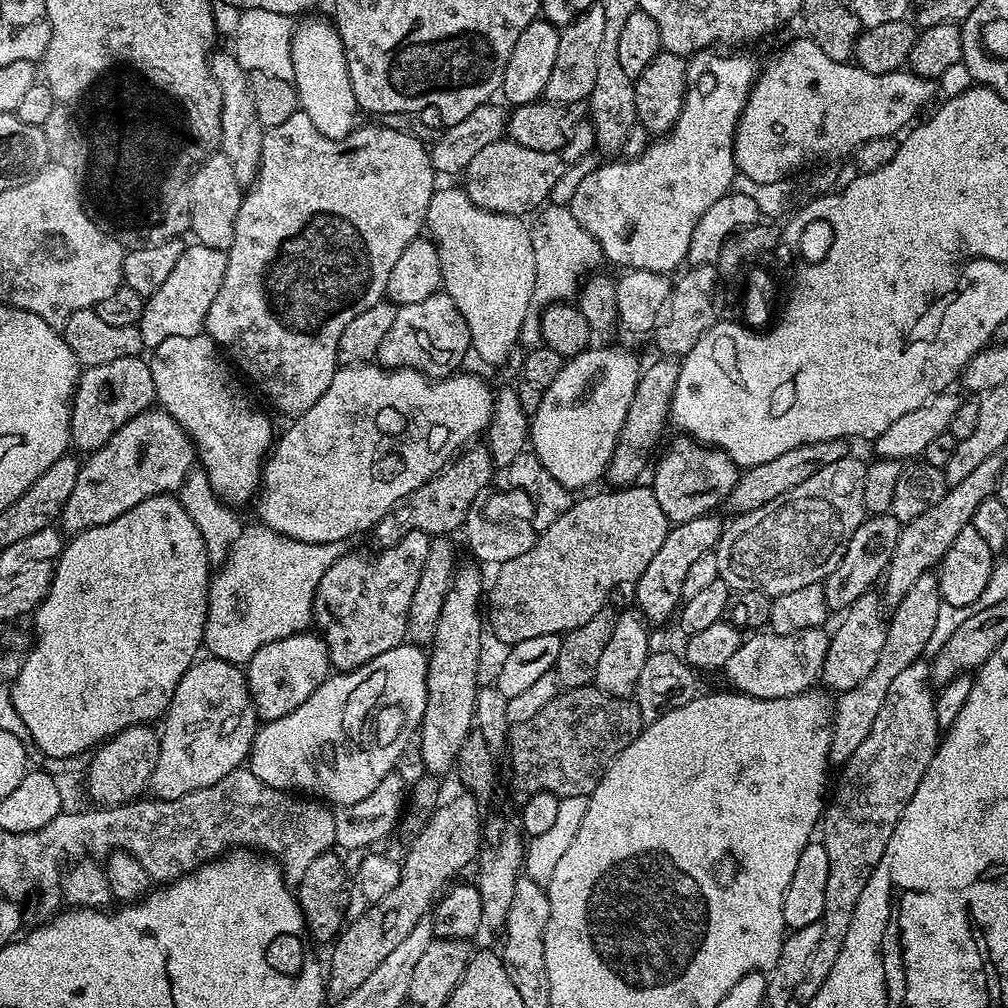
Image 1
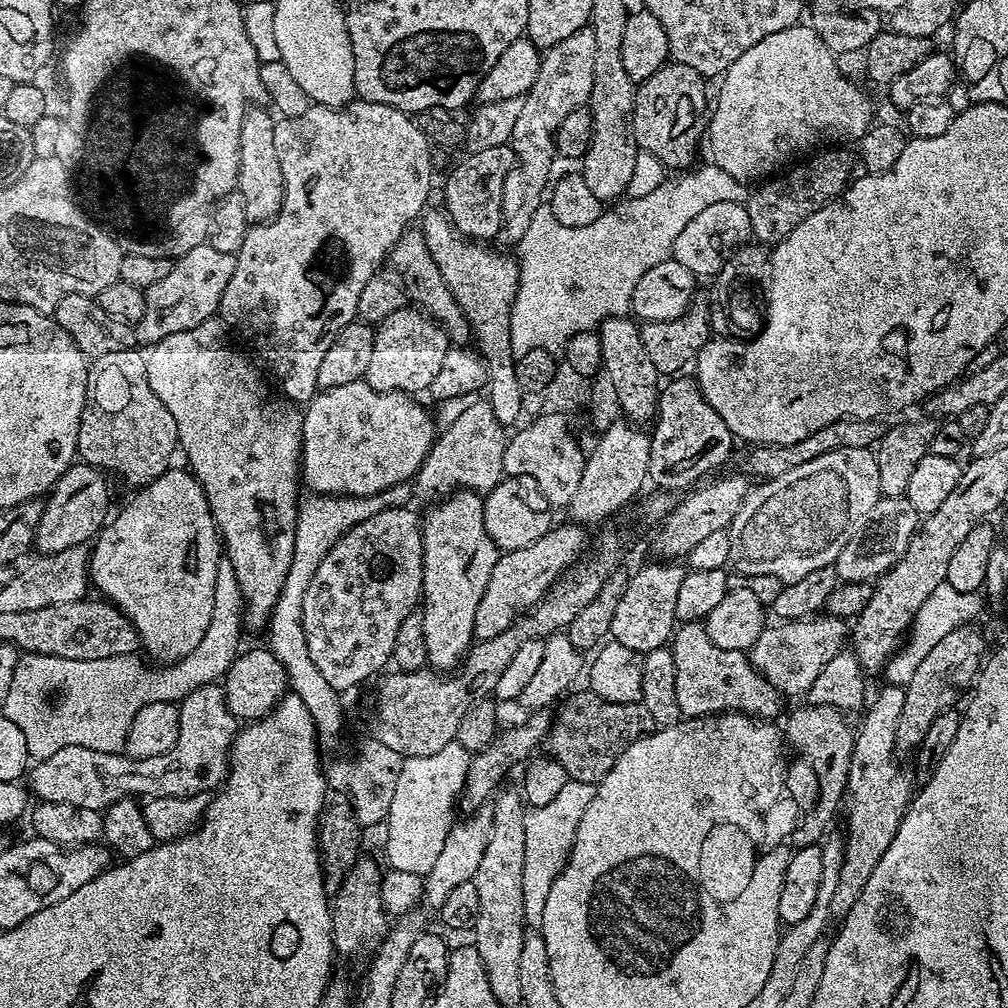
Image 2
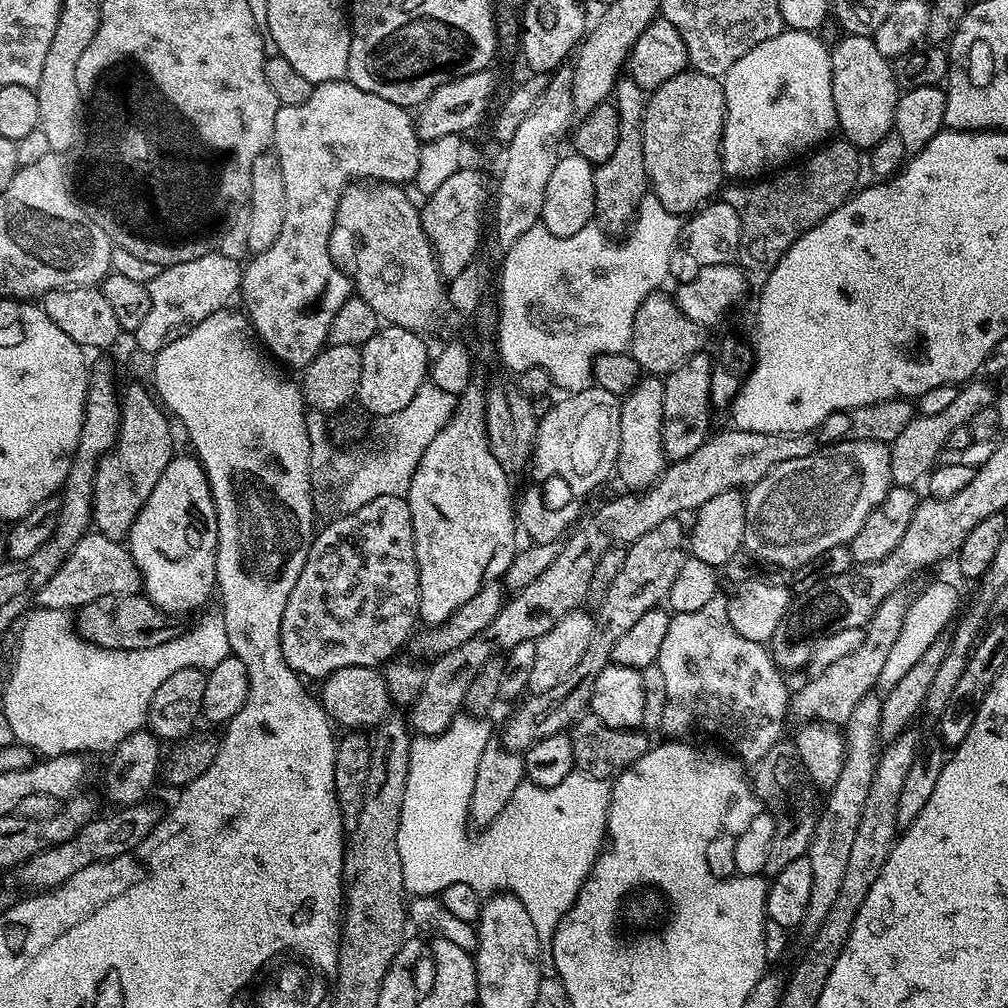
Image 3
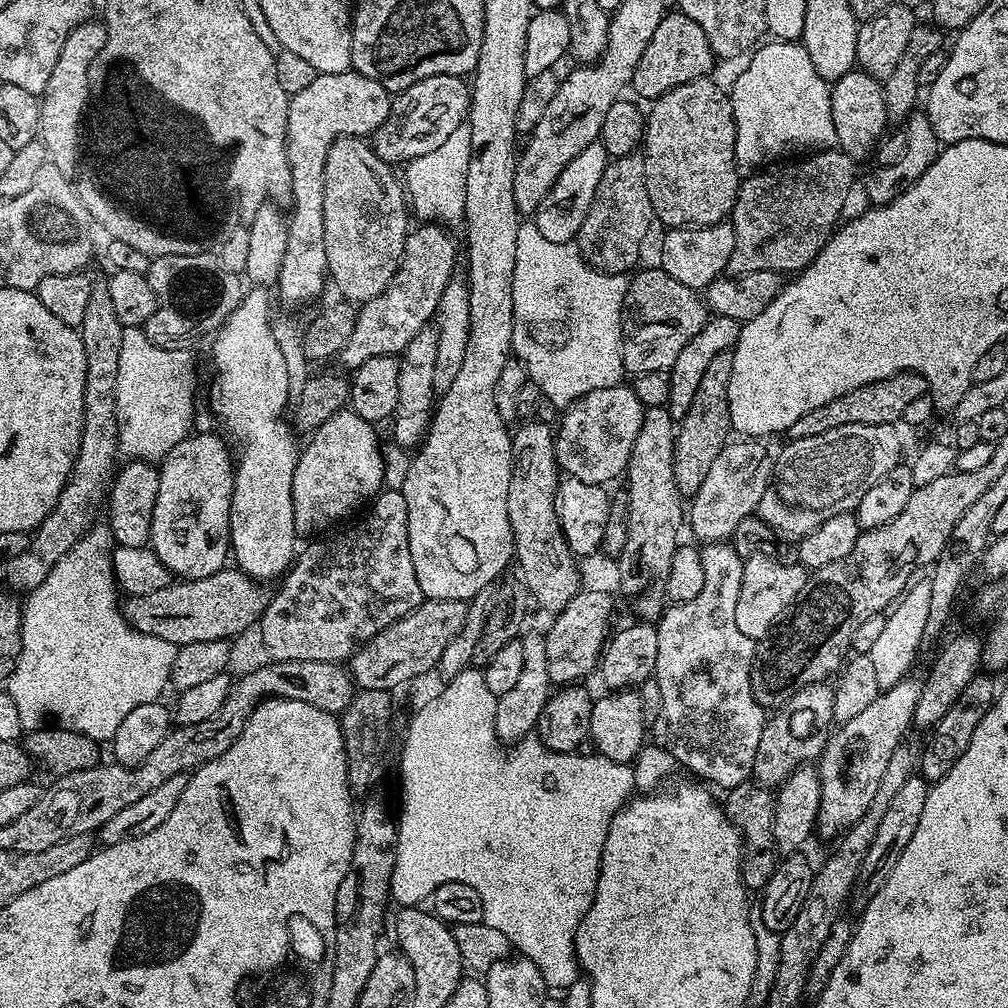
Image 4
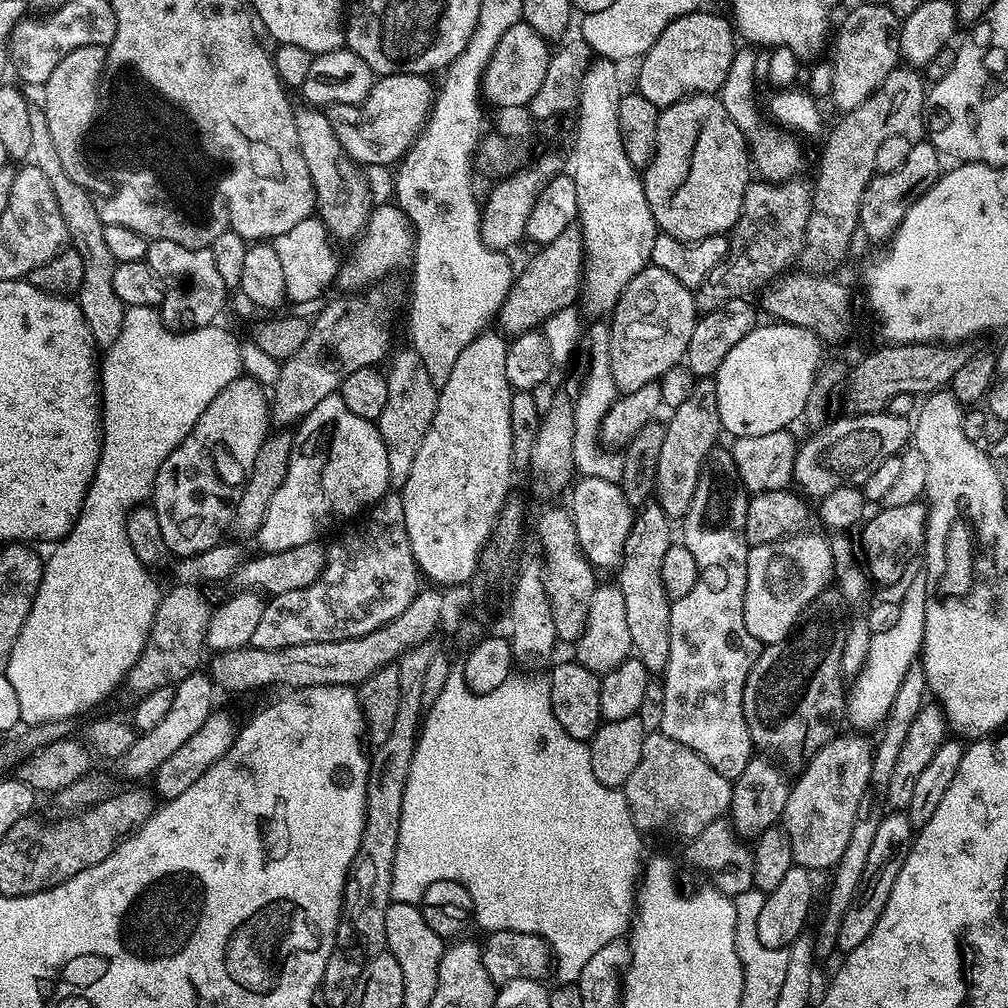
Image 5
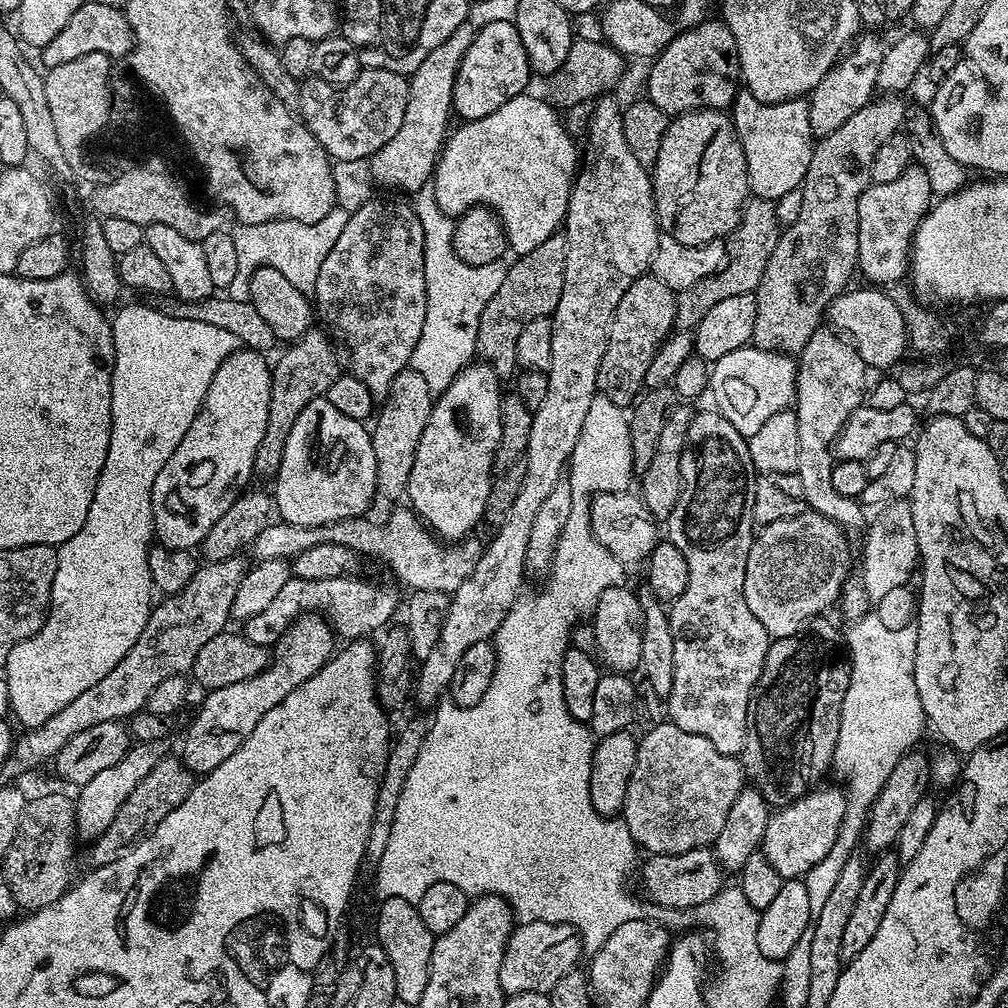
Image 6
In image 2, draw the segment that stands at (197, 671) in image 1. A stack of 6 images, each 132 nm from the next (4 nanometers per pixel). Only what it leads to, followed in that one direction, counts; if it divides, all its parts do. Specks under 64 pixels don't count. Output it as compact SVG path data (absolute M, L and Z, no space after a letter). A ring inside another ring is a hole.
M216 682L202 685L185 700L179 701L178 707L180 733L170 750L145 760L133 760L120 752L86 750L86 746L62 746L62 750L50 754L50 758L35 761L36 769L32 772L32 786L30 785L31 795L40 802L69 804L101 811L108 809L114 802L129 798L186 798L219 789L228 774L228 754L232 750L232 739L238 731L238 721L230 714L224 701L224 689Z

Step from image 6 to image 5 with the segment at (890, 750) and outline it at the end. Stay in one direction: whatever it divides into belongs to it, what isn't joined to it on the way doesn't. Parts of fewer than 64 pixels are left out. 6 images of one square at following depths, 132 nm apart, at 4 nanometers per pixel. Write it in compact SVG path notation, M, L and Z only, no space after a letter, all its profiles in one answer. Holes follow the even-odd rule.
M923 598L917 600L899 601L900 613L898 622L890 626L885 632L871 633L870 652L868 661L858 676L855 677L856 686L846 696L846 716L852 720L853 729L868 730L883 725L888 717L890 705L894 703L894 694L898 694L898 686L910 670L912 664L917 663L924 646L924 623L926 622L926 602Z

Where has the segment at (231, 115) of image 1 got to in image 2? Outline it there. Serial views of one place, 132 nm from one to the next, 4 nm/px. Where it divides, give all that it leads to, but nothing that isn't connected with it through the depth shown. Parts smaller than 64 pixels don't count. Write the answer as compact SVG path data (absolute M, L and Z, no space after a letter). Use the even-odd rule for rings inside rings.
M249 107L242 118L241 133L238 134L240 161L236 186L239 198L244 203L245 218L248 222L271 220L278 214L284 201L284 179L278 166L278 153L274 151L274 130L277 121L272 120L273 113L267 107L264 108Z

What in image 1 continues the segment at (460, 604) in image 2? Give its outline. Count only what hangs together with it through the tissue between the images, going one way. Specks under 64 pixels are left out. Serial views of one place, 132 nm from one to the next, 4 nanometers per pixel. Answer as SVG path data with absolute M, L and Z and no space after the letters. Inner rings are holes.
M461 567L452 577L450 594L442 602L442 618L438 618L438 630L434 630L430 645L426 710L418 744L420 740L420 760L432 772L453 771L458 750L462 750L462 742L473 731L476 719L476 689L481 683L480 620L482 624L482 597L486 592L486 580L484 584L481 569L476 568Z

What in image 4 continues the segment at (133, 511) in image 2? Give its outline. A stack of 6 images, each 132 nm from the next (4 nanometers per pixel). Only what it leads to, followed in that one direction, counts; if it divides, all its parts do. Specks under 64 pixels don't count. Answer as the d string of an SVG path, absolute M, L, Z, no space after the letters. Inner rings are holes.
M198 432L178 442L178 446L174 446L174 450L170 450L159 465L158 498L152 515L150 541L152 551L158 554L158 558L166 565L173 577L185 580L210 578L210 574L219 572L230 560L228 519L232 505L232 487L236 477L234 452L224 445L223 435L220 437L212 432Z

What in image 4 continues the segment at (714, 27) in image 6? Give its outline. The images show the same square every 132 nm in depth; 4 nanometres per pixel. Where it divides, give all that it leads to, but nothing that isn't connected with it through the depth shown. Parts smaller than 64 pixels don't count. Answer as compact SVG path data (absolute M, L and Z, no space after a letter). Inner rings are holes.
M672 10L664 15L662 22L658 22L654 38L650 38L646 50L642 50L642 59L634 70L630 88L638 95L645 96L645 101L651 102L686 82L707 77L711 73L708 71L711 70L712 63L712 47L702 31L702 26L698 26L694 18L686 18L686 14Z

